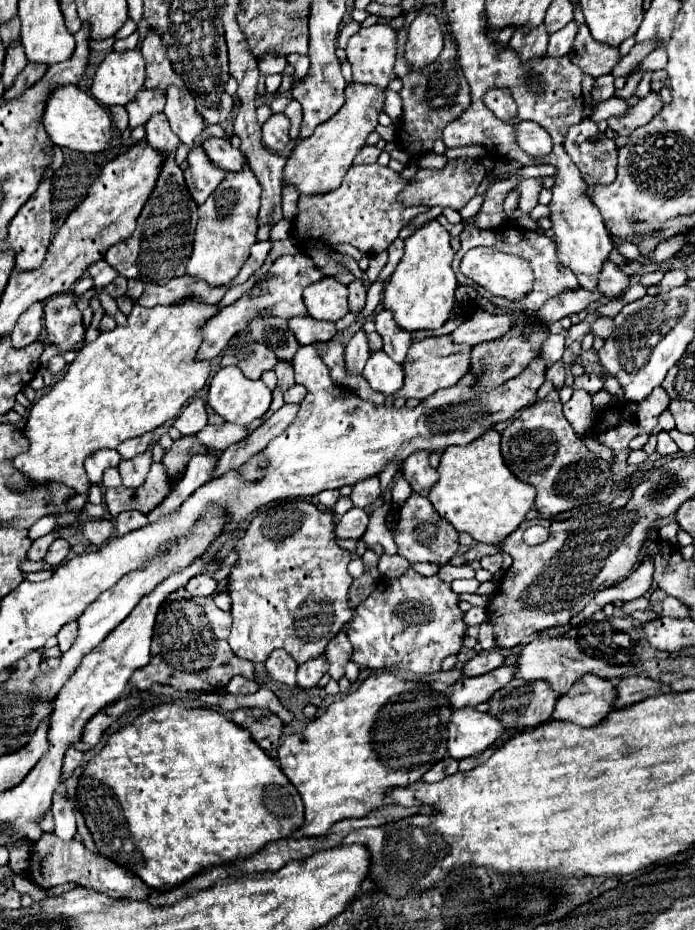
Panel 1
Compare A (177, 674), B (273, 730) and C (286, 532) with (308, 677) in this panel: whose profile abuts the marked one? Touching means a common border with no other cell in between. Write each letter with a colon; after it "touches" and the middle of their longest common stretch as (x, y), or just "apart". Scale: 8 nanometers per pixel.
A: apart
B: apart
C: touches (312, 658)

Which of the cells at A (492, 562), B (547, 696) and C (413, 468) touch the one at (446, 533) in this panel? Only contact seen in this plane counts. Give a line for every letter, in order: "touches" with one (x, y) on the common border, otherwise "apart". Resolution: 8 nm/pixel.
A: apart
B: apart
C: touches (420, 494)

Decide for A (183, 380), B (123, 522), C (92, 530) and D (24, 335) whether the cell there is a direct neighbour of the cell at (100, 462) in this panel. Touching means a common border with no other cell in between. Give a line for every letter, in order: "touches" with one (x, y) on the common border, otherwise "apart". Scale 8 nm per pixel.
A: touches (91, 455)
B: apart
C: apart
D: apart

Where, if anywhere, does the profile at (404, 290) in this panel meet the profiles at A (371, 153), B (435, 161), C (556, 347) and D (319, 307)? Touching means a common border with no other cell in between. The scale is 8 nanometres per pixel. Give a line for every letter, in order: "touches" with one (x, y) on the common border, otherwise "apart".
A: apart
B: apart
C: apart
D: apart

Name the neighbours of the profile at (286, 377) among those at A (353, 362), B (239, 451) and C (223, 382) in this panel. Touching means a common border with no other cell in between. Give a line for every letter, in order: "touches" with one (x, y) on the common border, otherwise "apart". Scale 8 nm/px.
A: apart
B: touches (274, 412)
C: touches (270, 404)

